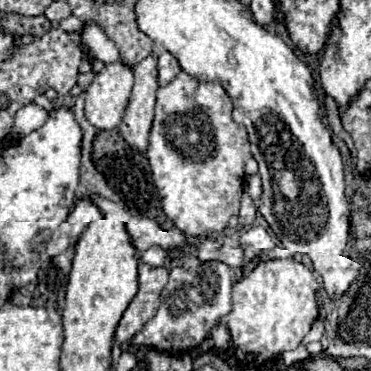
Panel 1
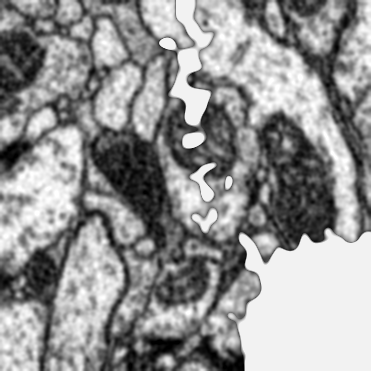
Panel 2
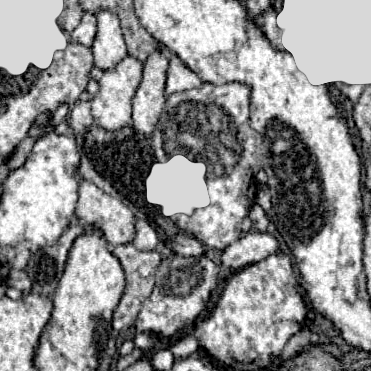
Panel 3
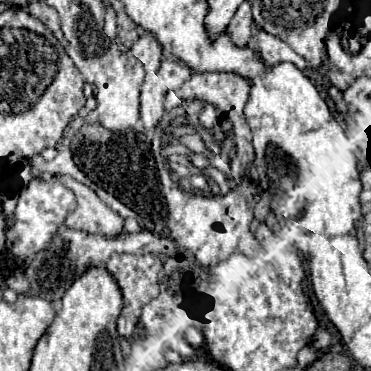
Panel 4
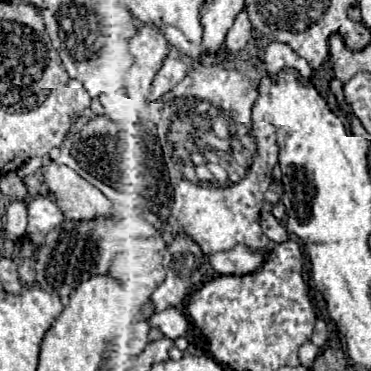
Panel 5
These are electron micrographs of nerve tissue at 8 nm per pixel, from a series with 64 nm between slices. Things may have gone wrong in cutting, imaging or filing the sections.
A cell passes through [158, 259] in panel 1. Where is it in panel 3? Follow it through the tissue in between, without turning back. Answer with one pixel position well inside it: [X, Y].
[146, 239]

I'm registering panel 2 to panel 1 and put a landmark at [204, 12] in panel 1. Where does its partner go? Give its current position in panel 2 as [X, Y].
[215, 14]

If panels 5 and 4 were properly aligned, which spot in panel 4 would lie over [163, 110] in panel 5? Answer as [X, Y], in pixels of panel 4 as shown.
[157, 122]

